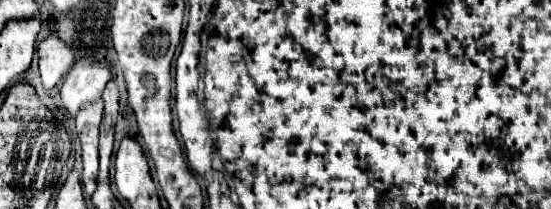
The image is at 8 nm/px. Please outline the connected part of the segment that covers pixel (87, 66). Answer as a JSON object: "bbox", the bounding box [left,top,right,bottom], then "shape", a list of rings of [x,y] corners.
{"bbox":[62,59,112,117],"shape":[[[84,59],[78,61],[66,75],[62,85],[62,105],[64,109],[76,117],[78,109],[88,103],[100,99],[104,85],[112,79],[112,71],[104,65]]]}

